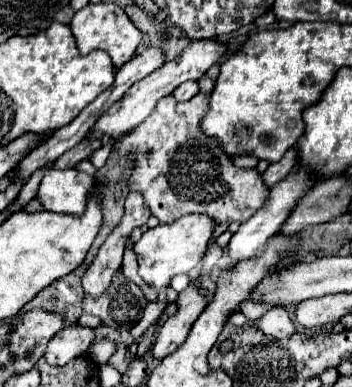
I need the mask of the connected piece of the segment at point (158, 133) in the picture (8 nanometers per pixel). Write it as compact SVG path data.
M199 92L187 102L177 102L173 96L161 98L157 106L153 108L153 112L149 114L149 118L115 144L117 154L135 154L137 162L129 178L129 188L131 190L137 188L139 192L143 192L145 204L149 206L151 214L159 218L161 224L171 224L185 214L207 214L215 222L225 222L225 220L247 222L257 212L257 208L261 208L261 204L267 200L269 190L265 188L255 168L253 170L235 168L231 158L217 146L205 150L205 144L209 142L209 138L201 134L199 122L209 110L209 96L211 94L207 92Z

